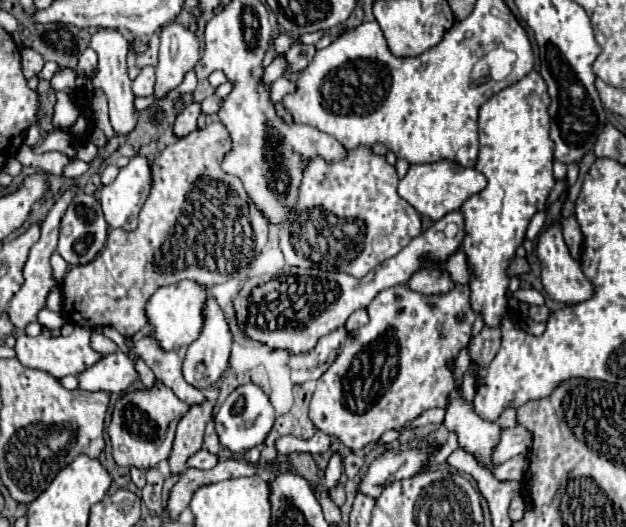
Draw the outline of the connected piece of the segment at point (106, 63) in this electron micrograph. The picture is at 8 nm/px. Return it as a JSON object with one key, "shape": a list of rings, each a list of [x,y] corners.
{"shape":[[[98,29],[90,39],[92,49],[98,53],[98,75],[92,79],[96,89],[102,89],[110,101],[110,123],[118,135],[128,135],[138,125],[138,111],[134,107],[132,81],[126,73],[126,45],[128,41],[118,29]]]}

